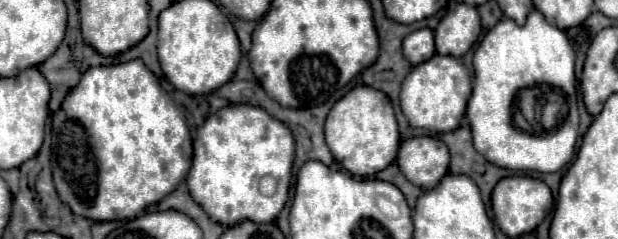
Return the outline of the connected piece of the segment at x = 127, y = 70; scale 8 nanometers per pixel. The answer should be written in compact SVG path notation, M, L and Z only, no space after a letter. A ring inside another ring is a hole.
M131 60L115 66L89 68L77 88L63 100L61 110L53 114L53 148L51 148L53 182L59 198L87 220L133 220L151 204L157 204L171 194L187 176L193 148L191 134L183 112L173 104L169 94L161 88L157 76L141 64Z

